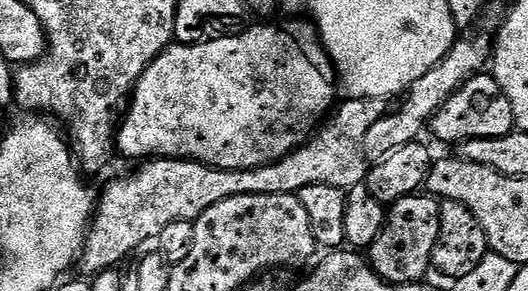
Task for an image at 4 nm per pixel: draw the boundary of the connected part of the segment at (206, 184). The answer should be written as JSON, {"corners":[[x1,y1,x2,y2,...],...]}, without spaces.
{"corners":[[486,34,477,37,464,35,455,41,448,54,418,83,414,83,397,97,358,97,345,100,340,110,337,108,311,134,311,137,299,149,280,161,272,161,258,169,215,169,212,165,203,165,197,161,181,161,175,157,152,159,137,171,133,177,124,177,121,181,112,181,98,197,96,212,90,222,88,237,84,241,84,252,78,258,79,268,84,268,89,275,105,273,107,269,116,269,131,255,135,249,143,250,147,241,155,242,170,227,170,223,179,221,197,221,214,203,222,203,222,199,234,199,234,195,282,195,283,193,300,194,302,187,325,185,338,187,345,191,367,182,370,171,378,167,394,151,406,147,417,140,420,132,429,128,432,117,445,105,450,97,457,93,472,77,485,72,484,64,492,53,492,41]]}

